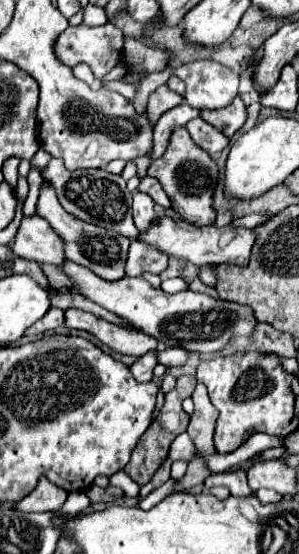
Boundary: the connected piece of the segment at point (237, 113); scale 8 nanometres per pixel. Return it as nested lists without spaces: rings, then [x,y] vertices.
[[[236,98],[232,104],[224,106],[224,108],[216,108],[216,110],[202,110],[200,116],[212,124],[214,128],[218,128],[224,136],[232,136],[236,130],[242,128],[242,124],[246,122],[246,106],[240,98]]]

